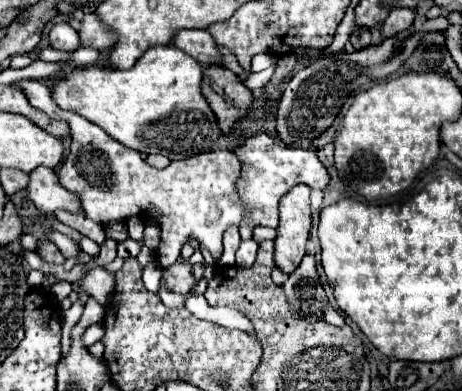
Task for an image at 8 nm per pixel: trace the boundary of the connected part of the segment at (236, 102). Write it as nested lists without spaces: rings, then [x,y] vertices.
[[[204,68],[202,92],[214,110],[222,132],[230,132],[254,104],[254,94],[228,68]]]

